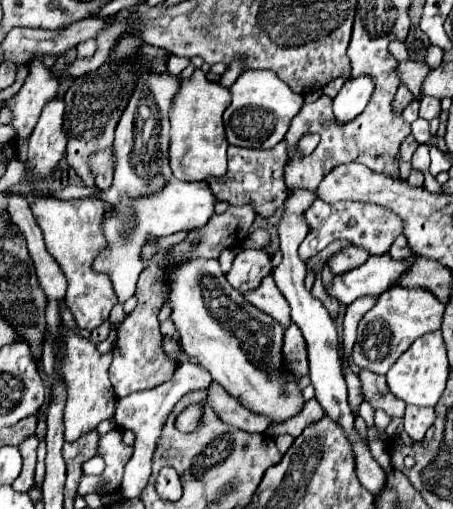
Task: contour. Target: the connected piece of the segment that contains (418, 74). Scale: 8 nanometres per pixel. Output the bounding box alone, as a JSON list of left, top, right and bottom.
[398,61,430,99]

